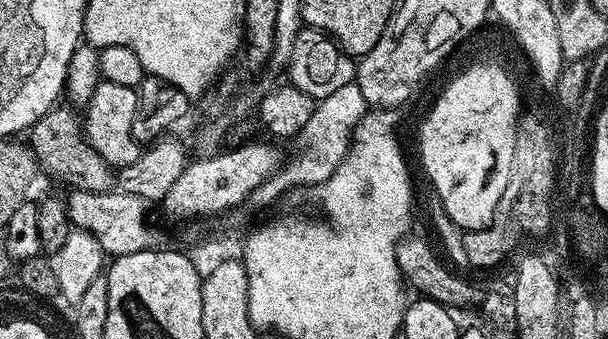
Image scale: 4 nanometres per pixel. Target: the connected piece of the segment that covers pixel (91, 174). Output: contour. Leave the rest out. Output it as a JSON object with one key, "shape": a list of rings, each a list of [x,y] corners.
{"shape":[[[61,103],[54,105],[33,124],[30,136],[31,148],[37,156],[42,174],[46,173],[47,176],[62,181],[69,185],[70,190],[107,193],[114,188],[115,170],[105,162],[103,155],[99,155],[99,151],[95,151],[85,136],[85,126],[76,108]]]}

